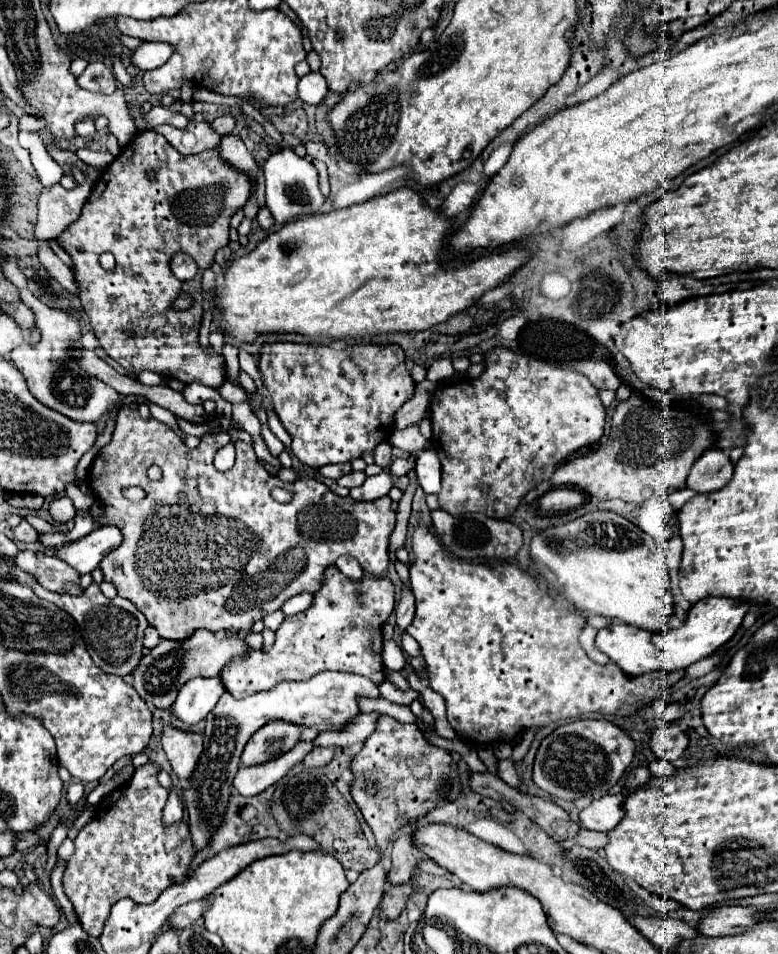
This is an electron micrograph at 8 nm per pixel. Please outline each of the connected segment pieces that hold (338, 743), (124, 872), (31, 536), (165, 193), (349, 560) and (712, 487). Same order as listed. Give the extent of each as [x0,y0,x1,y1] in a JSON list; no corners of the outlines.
[[315,713,377,747],[63,761,195,937],[14,520,38,543],[59,131,253,387],[335,555,363,581],[687,449,733,493]]

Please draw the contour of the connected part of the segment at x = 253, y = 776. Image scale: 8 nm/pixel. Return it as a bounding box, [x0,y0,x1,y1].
[233,741,315,797]

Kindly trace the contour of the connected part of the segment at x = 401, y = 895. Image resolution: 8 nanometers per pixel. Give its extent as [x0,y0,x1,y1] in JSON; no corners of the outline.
[381,883,413,919]

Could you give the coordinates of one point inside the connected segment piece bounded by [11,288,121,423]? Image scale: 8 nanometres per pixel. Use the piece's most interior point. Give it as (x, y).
(51, 368)

